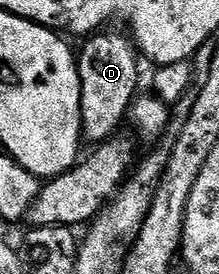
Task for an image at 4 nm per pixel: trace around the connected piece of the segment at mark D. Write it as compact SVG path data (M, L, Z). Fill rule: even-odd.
M100 31L88 36L83 50L78 50L79 78L81 79L81 123L86 140L102 143L120 132L119 124L128 120L139 89L140 54L126 32Z

